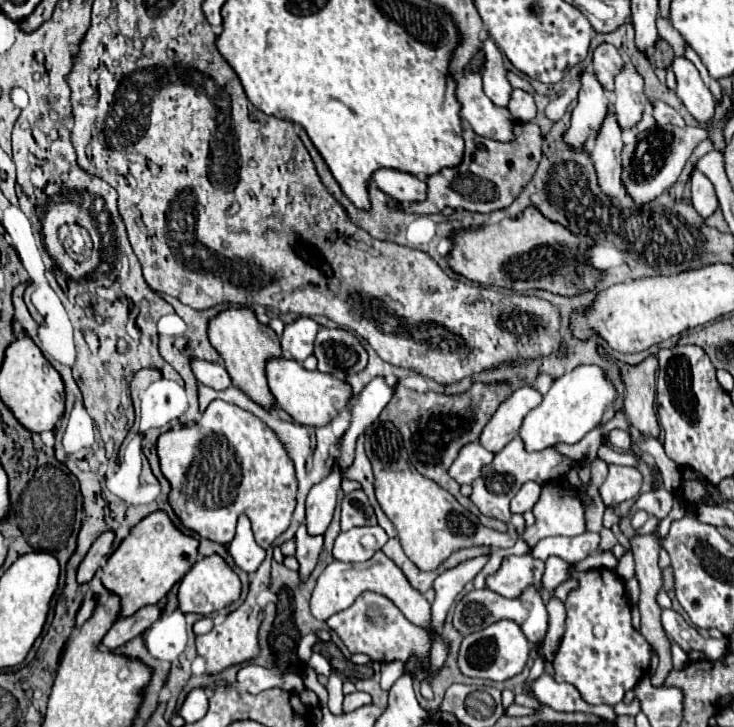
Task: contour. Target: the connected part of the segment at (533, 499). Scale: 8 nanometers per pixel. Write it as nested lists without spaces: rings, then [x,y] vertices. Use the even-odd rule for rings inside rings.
[[[527,482],[523,488],[517,492],[517,496],[511,500],[511,512],[513,514],[525,514],[531,510],[541,496],[541,486],[537,482]]]

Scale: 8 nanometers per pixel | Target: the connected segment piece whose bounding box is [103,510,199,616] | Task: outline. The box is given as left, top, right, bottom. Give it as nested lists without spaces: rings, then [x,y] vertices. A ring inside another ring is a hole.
[[[157,510],[145,516],[131,534],[119,544],[113,556],[103,564],[103,584],[107,590],[121,596],[121,616],[131,616],[139,608],[157,604],[167,592],[187,574],[195,564],[199,552],[199,540],[183,534],[167,516]]]

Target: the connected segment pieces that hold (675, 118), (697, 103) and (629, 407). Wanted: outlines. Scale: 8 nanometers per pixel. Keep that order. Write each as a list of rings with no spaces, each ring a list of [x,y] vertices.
[[[655,100],[653,102],[653,118],[655,119],[658,126],[664,126],[667,124],[672,124],[675,126],[685,126],[681,114],[677,110],[673,110],[671,106]]]
[[[675,58],[671,68],[677,76],[675,92],[681,98],[683,106],[701,126],[707,126],[713,120],[715,102],[709,88],[703,84],[697,68],[687,58]]]
[[[649,356],[639,366],[627,366],[619,362],[619,368],[627,388],[623,410],[629,424],[637,428],[643,438],[659,438],[659,424],[655,416],[657,356]]]

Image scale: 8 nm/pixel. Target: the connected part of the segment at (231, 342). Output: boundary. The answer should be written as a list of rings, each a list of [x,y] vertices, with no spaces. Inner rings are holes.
[[[231,308],[209,322],[209,340],[225,360],[225,368],[233,384],[243,390],[253,402],[257,402],[265,410],[271,410],[275,406],[275,398],[267,386],[265,366],[269,360],[281,358],[279,336],[269,326],[263,326],[249,308]]]

